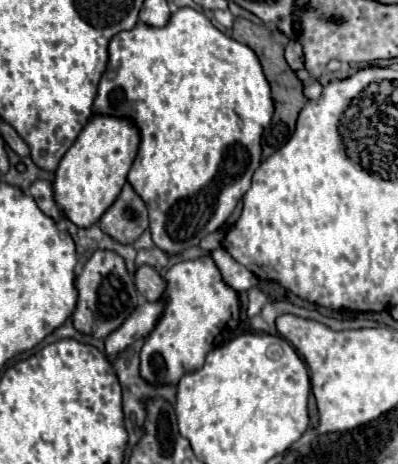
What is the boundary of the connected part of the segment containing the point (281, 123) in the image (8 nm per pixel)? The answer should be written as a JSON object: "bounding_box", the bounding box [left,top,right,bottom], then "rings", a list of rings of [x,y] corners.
{"bounding_box":[233,18,307,156],"rings":[[[237,18],[235,26],[233,26],[233,38],[241,40],[243,44],[249,44],[249,48],[253,48],[253,52],[257,52],[261,66],[263,66],[263,72],[265,72],[265,78],[271,84],[271,92],[273,92],[273,100],[275,100],[275,114],[273,114],[273,120],[263,136],[263,156],[269,156],[275,150],[279,150],[283,144],[287,144],[287,140],[295,132],[297,116],[307,102],[307,98],[303,96],[303,82],[297,78],[295,70],[291,70],[289,64],[285,62],[283,50],[287,46],[289,38],[285,34],[281,34],[277,28],[265,26],[265,24],[253,24],[251,20]]]}

